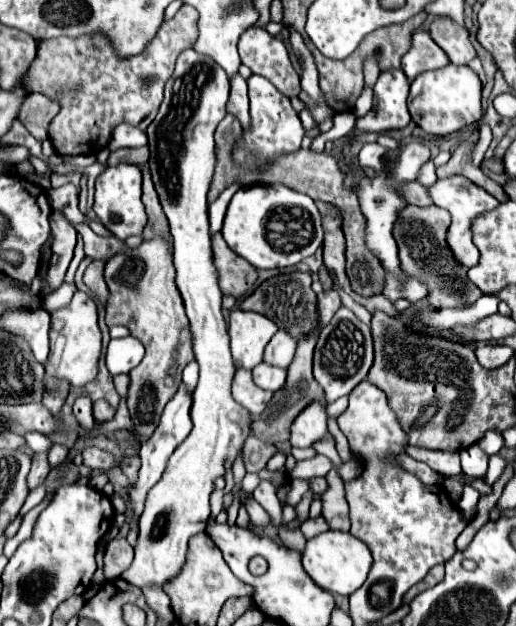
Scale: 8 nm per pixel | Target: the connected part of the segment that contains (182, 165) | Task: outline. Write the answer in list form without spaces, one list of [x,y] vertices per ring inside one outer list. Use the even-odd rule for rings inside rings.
[[[185,49],[179,59],[173,77],[165,85],[165,99],[155,121],[149,125],[149,169],[153,175],[155,189],[159,193],[159,201],[163,211],[169,219],[169,229],[175,243],[175,269],[177,269],[177,287],[181,291],[185,311],[191,323],[193,333],[193,351],[199,363],[199,383],[193,393],[193,407],[191,407],[191,421],[193,429],[189,437],[175,449],[173,457],[167,463],[163,477],[149,489],[145,499],[145,509],[139,517],[139,535],[135,545],[135,561],[133,565],[121,575],[127,583],[145,587],[165,587],[177,573],[181,573],[189,549],[189,539],[205,529],[205,523],[211,515],[209,511],[209,495],[213,491],[213,481],[223,477],[229,467],[233,465],[237,453],[241,451],[247,435],[251,433],[251,415],[243,409],[232,397],[231,385],[235,373],[231,349],[229,349],[229,335],[227,323],[221,313],[221,291],[217,285],[217,271],[213,267],[213,251],[211,251],[211,233],[209,233],[209,219],[207,219],[207,191],[215,173],[215,141],[213,133],[219,121],[225,117],[225,107],[229,101],[229,77],[225,69],[221,69],[211,57],[199,55],[193,49]]]

